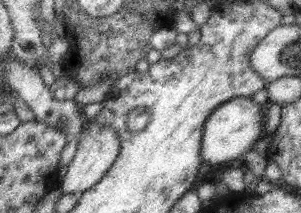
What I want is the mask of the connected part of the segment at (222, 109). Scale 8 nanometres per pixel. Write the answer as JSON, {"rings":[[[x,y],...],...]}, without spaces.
{"rings":[[[234,97],[213,109],[202,127],[200,159],[207,163],[229,163],[241,160],[247,149],[265,135],[262,118],[266,113],[266,104],[259,105],[251,97]]]}

